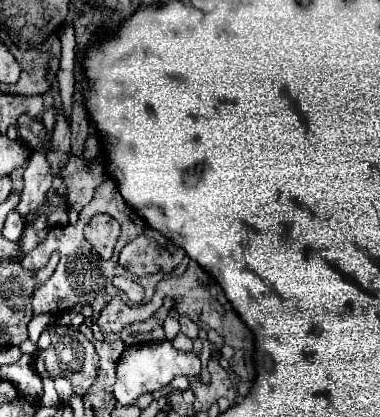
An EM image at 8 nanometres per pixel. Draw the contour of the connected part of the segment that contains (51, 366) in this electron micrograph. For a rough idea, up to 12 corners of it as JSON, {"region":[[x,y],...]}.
{"region":[[50,326],[36,372],[64,376],[84,396],[98,376],[98,354],[80,330]]}

